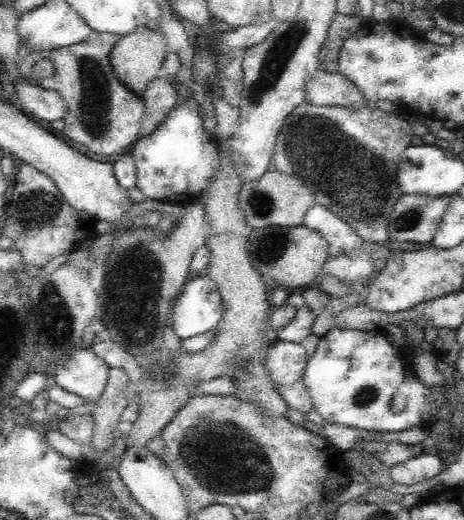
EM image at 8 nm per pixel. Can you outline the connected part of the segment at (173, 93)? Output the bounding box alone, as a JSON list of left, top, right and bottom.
[139,76,179,138]

